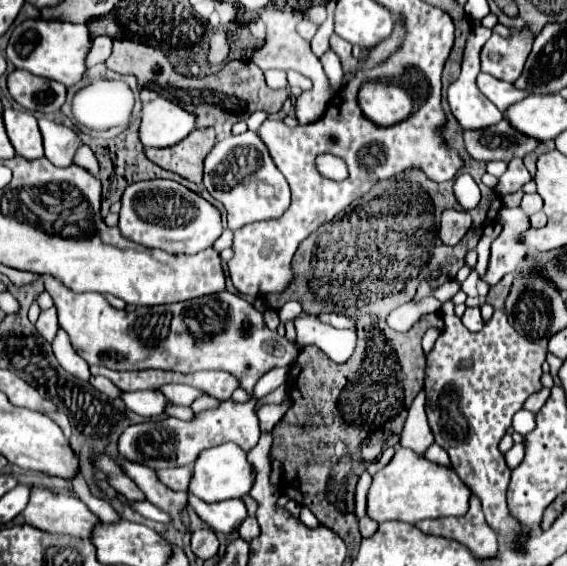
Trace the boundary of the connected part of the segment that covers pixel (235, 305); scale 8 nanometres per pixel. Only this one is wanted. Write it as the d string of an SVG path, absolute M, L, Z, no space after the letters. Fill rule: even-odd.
M43 277L43 281L45 281L45 291L51 293L55 307L59 311L59 325L69 333L71 345L89 365L103 365L113 369L169 369L177 373L221 369L231 373L239 381L239 387L245 389L249 397L253 397L253 387L259 381L259 377L263 377L267 371L275 367L291 367L293 361L297 359L295 347L277 331L271 331L265 325L263 313L229 291L221 291L217 295L199 297L185 303L139 307L139 311L129 313L111 307L103 295L75 293L55 277Z

